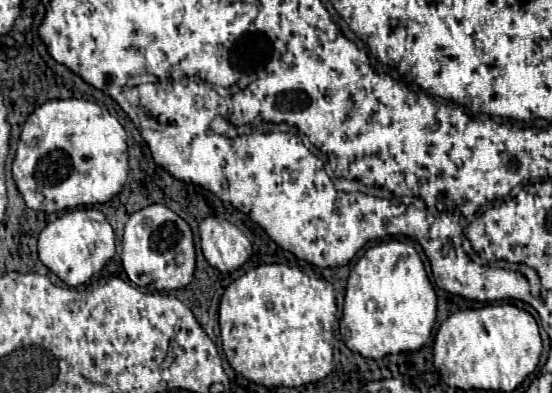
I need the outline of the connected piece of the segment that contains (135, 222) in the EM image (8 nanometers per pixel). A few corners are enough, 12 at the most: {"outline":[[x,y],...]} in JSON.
{"outline":[[164,205],[130,215],[122,267],[138,287],[186,287],[190,225]]}

